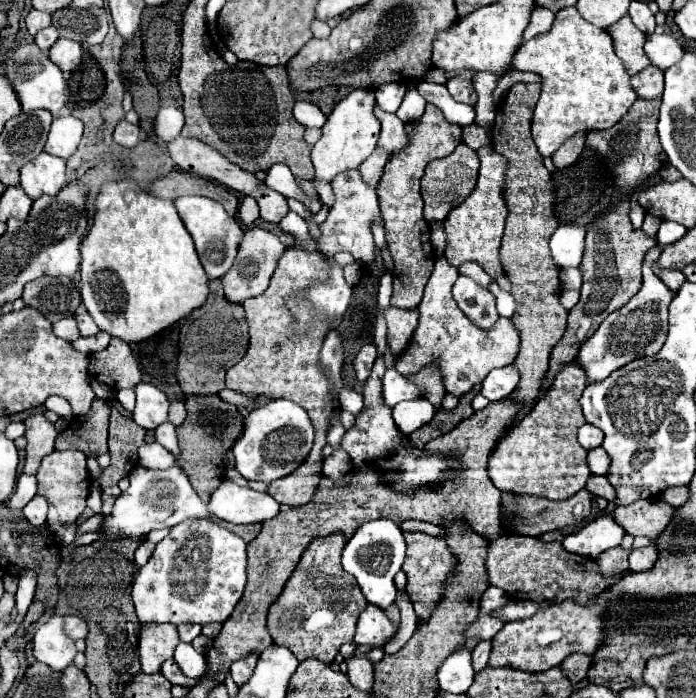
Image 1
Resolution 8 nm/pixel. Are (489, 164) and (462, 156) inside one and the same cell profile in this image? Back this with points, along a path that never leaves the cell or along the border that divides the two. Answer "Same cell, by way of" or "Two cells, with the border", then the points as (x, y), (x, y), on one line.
Two cells, with the border (442, 222), (454, 208), (457, 208), (466, 201), (466, 198), (472, 194), (476, 187), (480, 167), (477, 151)

